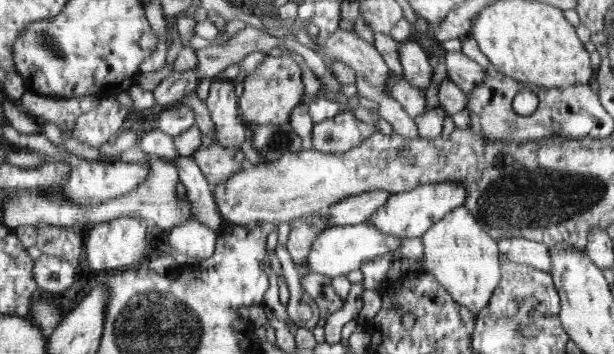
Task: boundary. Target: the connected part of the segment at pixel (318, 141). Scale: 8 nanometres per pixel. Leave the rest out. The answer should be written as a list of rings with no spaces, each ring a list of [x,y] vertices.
[[[349,110],[315,123],[312,128],[312,149],[325,153],[347,153],[359,147],[373,133],[374,126],[359,119]]]

